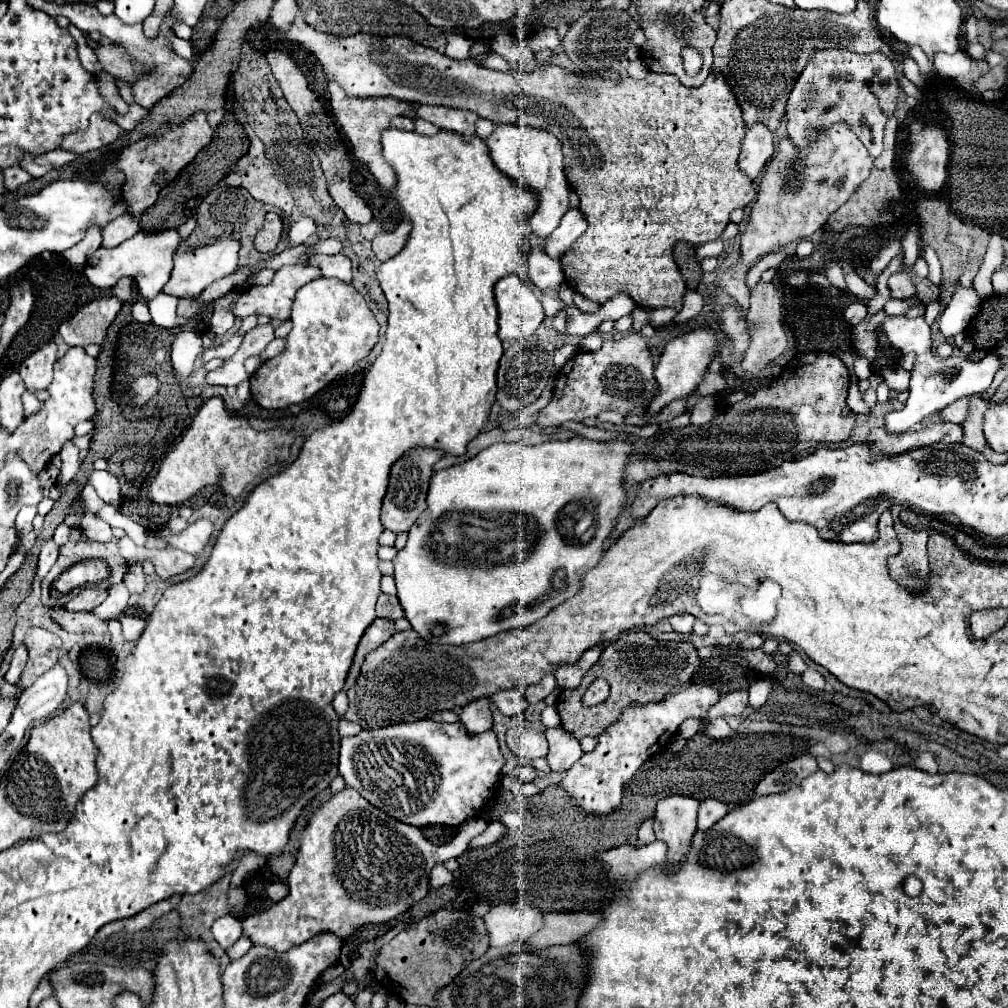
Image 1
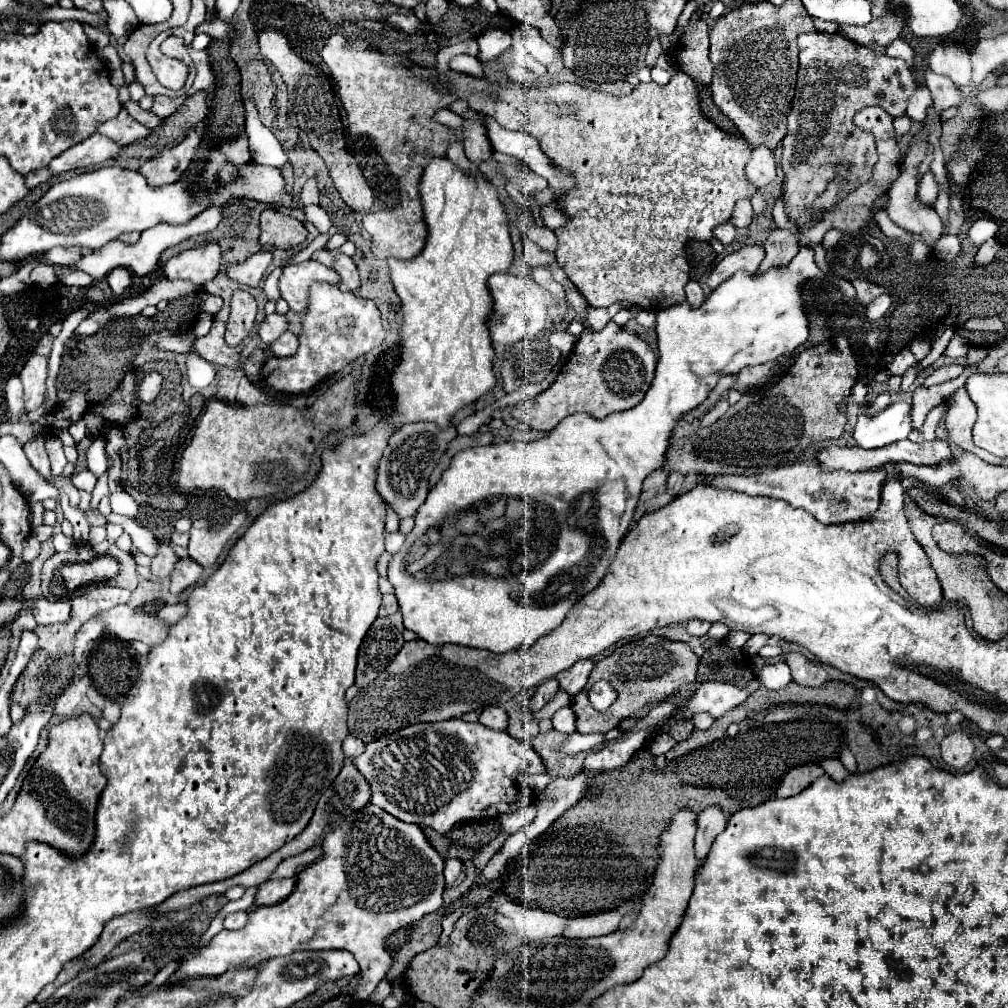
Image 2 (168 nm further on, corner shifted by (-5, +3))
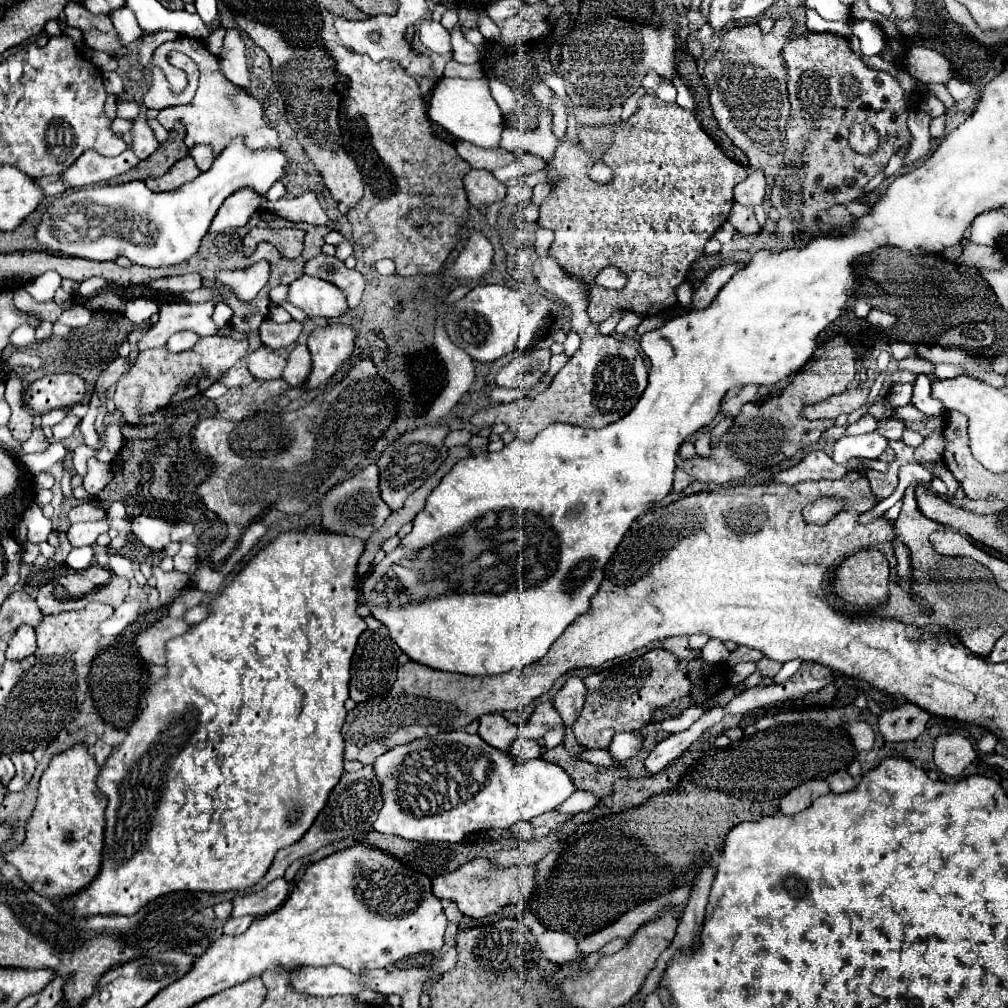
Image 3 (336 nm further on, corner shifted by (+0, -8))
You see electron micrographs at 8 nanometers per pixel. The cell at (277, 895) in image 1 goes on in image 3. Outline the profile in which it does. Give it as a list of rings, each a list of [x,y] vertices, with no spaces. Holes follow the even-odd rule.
[[[283,878],[273,880],[261,892],[255,892],[255,894],[249,894],[249,896],[243,896],[243,898],[235,898],[231,916],[239,918],[239,916],[271,914],[287,900],[287,894],[289,894],[289,884]]]

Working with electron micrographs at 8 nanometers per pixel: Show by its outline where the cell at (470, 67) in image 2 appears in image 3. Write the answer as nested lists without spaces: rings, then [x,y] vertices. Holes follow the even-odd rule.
[[[441,78],[435,84],[431,102],[429,102],[429,118],[441,124],[447,132],[457,136],[459,140],[467,140],[473,146],[485,150],[499,150],[499,136],[505,128],[503,112],[493,100],[487,80],[465,80],[465,78]]]

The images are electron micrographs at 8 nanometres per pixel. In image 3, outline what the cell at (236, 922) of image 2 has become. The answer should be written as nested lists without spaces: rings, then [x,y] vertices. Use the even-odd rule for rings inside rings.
[[[249,916],[229,918],[225,922],[225,926],[223,926],[223,934],[227,934],[227,936],[239,936],[239,934],[243,934],[249,928],[251,922],[253,922],[253,918],[249,918]]]

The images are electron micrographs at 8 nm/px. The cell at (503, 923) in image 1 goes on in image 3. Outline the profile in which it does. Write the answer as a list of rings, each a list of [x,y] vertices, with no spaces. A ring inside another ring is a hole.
[[[545,930],[543,934],[539,934],[535,938],[535,944],[537,944],[537,950],[541,950],[543,956],[553,962],[567,962],[567,960],[575,960],[579,956],[575,938],[565,932]]]

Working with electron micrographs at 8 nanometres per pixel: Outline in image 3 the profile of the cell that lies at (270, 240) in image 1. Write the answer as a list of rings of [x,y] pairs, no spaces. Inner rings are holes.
[[[254,227],[243,238],[243,252],[249,256],[249,254],[253,254],[253,250],[257,248],[259,242],[269,242],[281,252],[281,256],[293,260],[303,252],[303,238],[305,238],[305,232],[299,228]]]

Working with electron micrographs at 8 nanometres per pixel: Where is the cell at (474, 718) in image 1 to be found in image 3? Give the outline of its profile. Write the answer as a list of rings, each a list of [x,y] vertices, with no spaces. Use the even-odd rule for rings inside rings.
[[[485,714],[479,722],[479,736],[497,750],[509,750],[511,742],[519,736],[519,726],[507,722],[501,714]]]

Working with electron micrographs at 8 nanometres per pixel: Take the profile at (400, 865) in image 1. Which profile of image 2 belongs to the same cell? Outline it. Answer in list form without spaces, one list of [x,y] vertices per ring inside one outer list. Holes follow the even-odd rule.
[[[366,805],[362,811],[348,817],[330,835],[326,835],[322,851],[324,853],[318,861],[298,873],[298,883],[290,897],[270,907],[256,907],[254,911],[250,911],[250,919],[244,929],[222,929],[210,939],[204,949],[184,955],[176,973],[168,981],[182,981],[182,977],[220,977],[228,969],[258,967],[262,961],[284,957],[294,951],[346,949],[356,957],[360,965],[360,979],[352,997],[358,1001],[368,1001],[390,969],[390,953],[386,949],[386,939],[394,931],[414,925],[424,915],[436,911],[442,905],[444,859],[426,841],[418,825],[402,823],[374,805]]]

